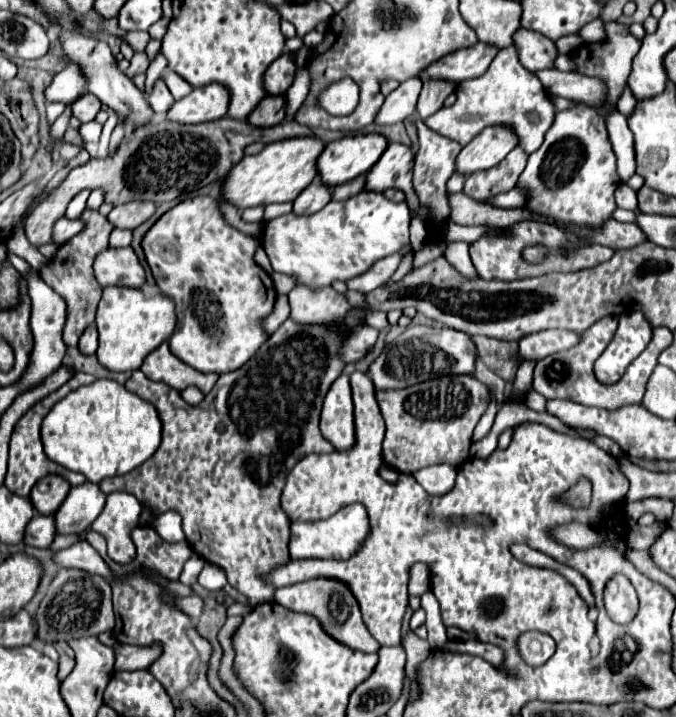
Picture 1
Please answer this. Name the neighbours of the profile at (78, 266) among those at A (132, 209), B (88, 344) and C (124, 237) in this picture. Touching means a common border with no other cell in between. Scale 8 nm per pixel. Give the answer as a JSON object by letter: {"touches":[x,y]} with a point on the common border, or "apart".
{"A":{"touches":[109,222]},"B":{"touches":[81,333]},"C":{"touches":[109,236]}}

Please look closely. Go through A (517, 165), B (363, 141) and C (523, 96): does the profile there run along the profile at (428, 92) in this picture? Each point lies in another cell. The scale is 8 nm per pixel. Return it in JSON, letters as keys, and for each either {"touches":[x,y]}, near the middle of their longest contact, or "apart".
{"A":"apart","B":"apart","C":{"touches":[432,113]}}

